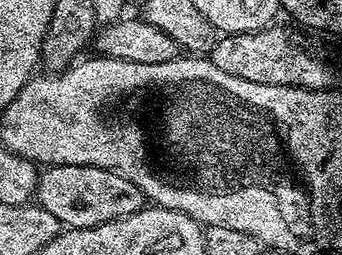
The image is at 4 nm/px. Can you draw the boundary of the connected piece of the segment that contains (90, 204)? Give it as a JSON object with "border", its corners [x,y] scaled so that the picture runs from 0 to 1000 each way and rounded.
{"border":[[[140,647],[114,675],[105,706],[102,792],[135,835],[158,835],[158,851],[190,894],[284,890],[336,859],[368,851],[380,835],[404,835],[427,804],[421,765],[392,725],[392,710],[368,710],[339,671],[313,671],[295,655],[263,647]]]}

